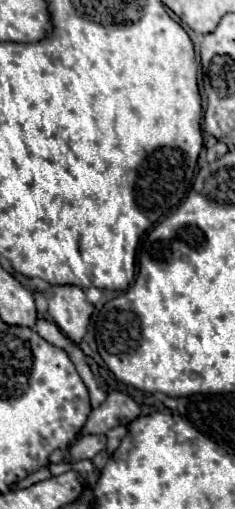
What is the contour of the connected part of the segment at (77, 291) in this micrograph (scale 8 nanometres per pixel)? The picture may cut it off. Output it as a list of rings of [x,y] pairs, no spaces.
[[[52,285],[50,289],[50,317],[74,345],[80,345],[82,337],[86,335],[90,315],[94,311],[92,303],[88,303],[86,293],[76,285]]]

